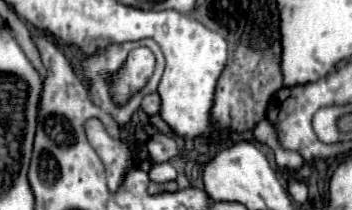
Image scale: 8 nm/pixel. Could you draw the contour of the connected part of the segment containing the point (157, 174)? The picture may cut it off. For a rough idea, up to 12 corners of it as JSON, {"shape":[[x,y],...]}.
{"shape":[[171,163],[155,165],[149,179],[167,183],[177,179],[177,171]]}

